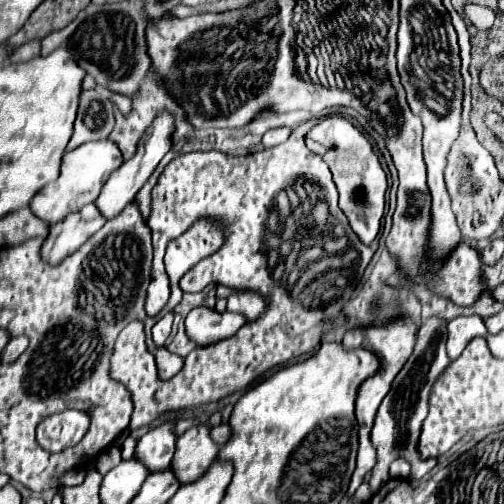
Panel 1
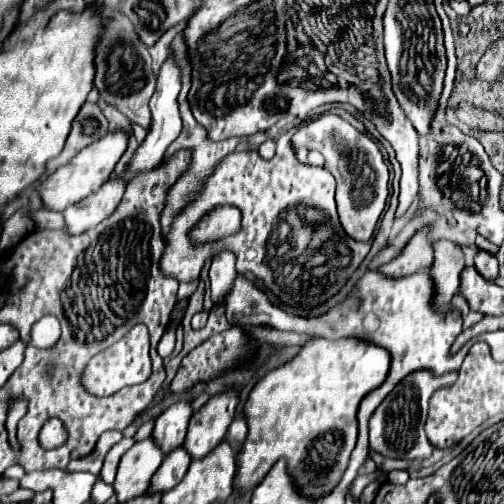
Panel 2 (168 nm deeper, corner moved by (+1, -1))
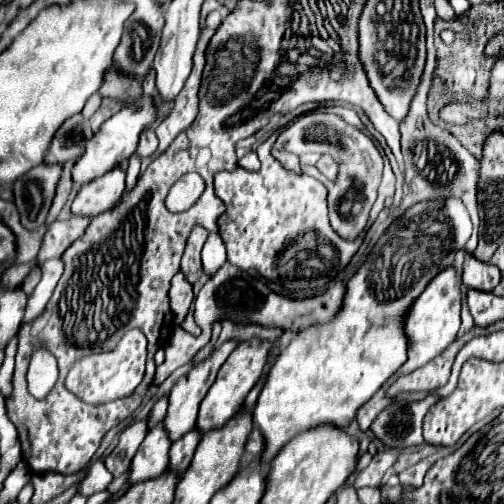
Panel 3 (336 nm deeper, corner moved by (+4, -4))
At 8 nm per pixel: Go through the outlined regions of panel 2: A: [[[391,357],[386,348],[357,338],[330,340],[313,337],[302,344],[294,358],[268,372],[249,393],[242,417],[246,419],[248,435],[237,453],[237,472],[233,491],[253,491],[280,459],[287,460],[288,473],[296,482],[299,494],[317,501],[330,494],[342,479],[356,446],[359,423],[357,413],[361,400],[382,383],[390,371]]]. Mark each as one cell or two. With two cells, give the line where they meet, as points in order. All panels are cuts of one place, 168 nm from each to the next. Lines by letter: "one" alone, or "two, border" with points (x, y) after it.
A: one

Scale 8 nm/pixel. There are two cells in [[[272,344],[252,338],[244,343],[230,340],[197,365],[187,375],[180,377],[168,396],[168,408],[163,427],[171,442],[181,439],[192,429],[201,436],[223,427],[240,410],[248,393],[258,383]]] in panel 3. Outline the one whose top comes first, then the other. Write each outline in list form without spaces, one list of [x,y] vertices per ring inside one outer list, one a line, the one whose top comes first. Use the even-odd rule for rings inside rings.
[[[252,338],[244,343],[238,343],[235,350],[227,357],[223,366],[219,369],[216,379],[211,385],[207,396],[201,401],[199,412],[197,414],[194,429],[205,435],[207,432],[214,431],[223,427],[227,421],[230,421],[240,410],[248,393],[253,386],[258,383],[262,369],[264,368],[268,352],[272,349],[272,344],[268,341],[260,341],[258,338]]]
[[[235,340],[223,343],[220,348],[213,350],[213,353],[203,363],[200,363],[197,367],[192,367],[193,369],[187,375],[178,379],[179,381],[176,382],[176,385],[174,385],[168,396],[168,408],[165,418],[162,420],[163,427],[171,442],[181,439],[183,435],[186,435],[186,433],[192,431],[195,427],[201,401],[207,396],[219,369],[223,366],[223,363],[225,363],[225,360],[227,360],[232,351],[235,350],[237,344],[238,342],[235,342]]]

